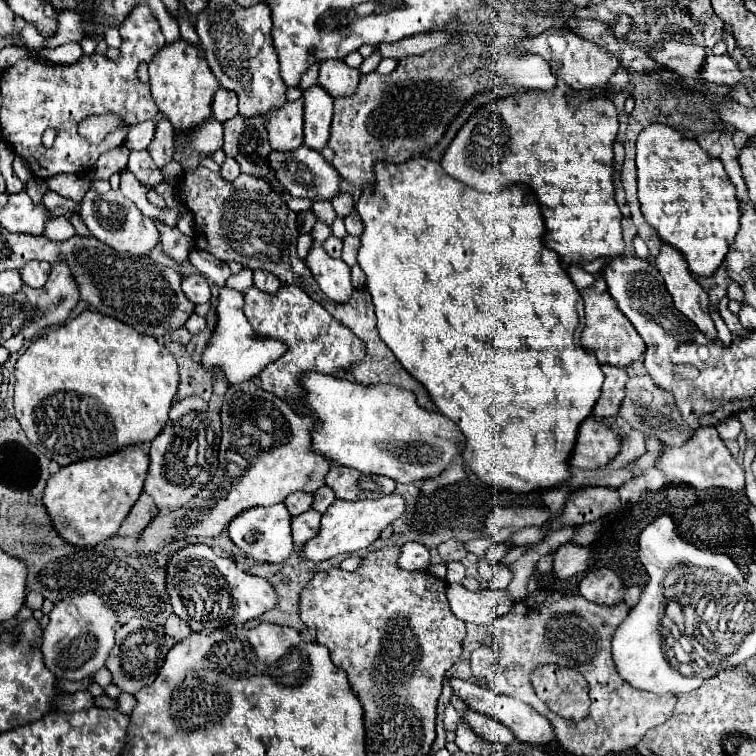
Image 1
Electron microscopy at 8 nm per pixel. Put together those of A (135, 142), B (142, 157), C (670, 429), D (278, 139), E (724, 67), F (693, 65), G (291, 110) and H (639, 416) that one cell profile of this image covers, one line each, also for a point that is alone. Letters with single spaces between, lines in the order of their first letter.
A
B
C H
D G
E
F

